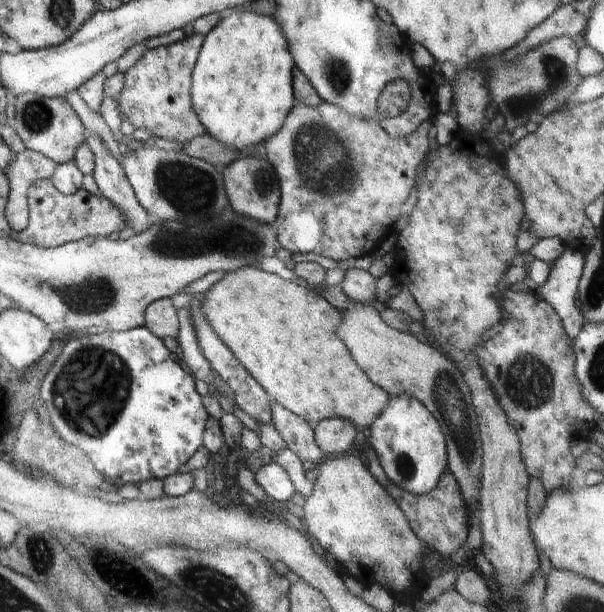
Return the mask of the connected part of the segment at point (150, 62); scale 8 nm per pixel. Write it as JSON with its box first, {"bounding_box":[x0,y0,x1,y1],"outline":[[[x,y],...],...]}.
{"bounding_box":[117,32,207,143],"outline":[[[193,32],[176,44],[148,49],[124,73],[124,88],[117,97],[122,117],[136,129],[147,129],[152,135],[186,143],[207,133],[191,102],[191,75],[205,36]]]}

